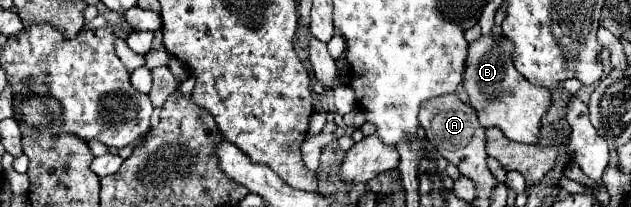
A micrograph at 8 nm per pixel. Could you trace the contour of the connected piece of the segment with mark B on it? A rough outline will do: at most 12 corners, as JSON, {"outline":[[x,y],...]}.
{"outline":[[512,43],[468,47],[464,89],[484,127],[538,143],[552,105],[512,63]]}

